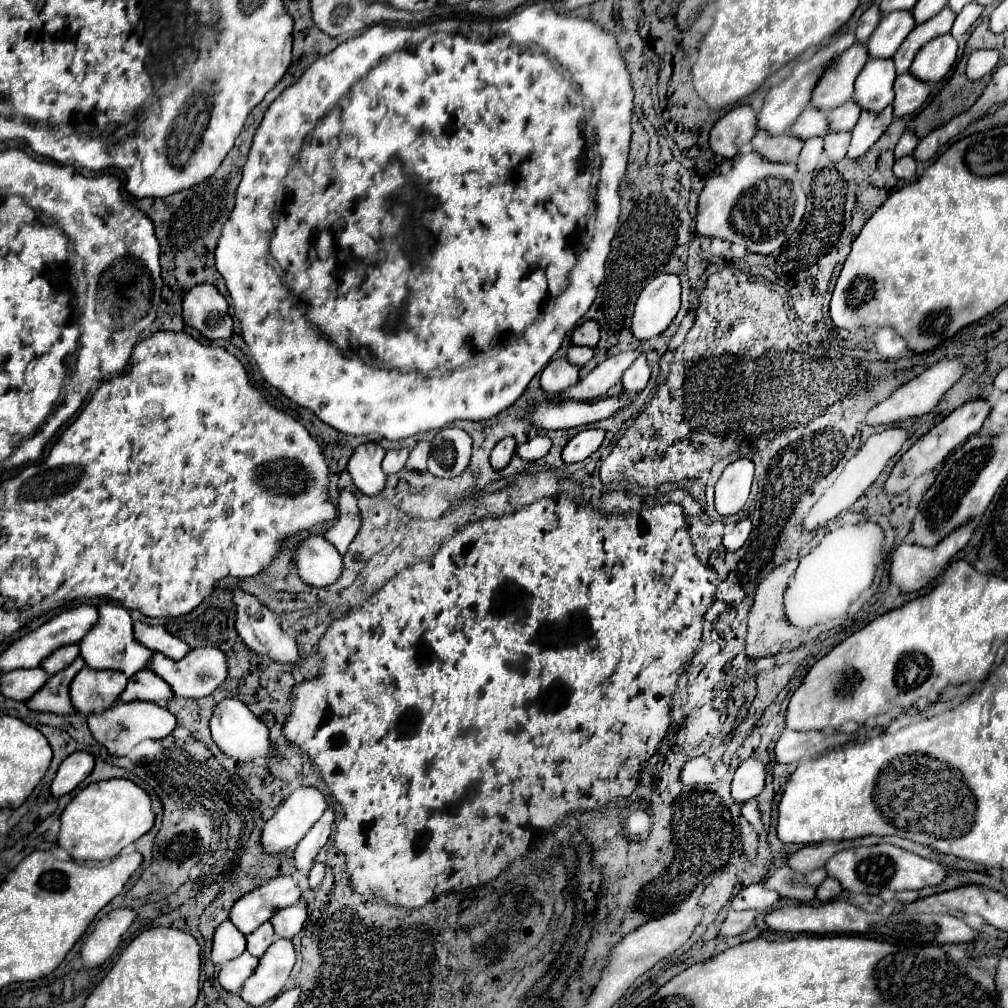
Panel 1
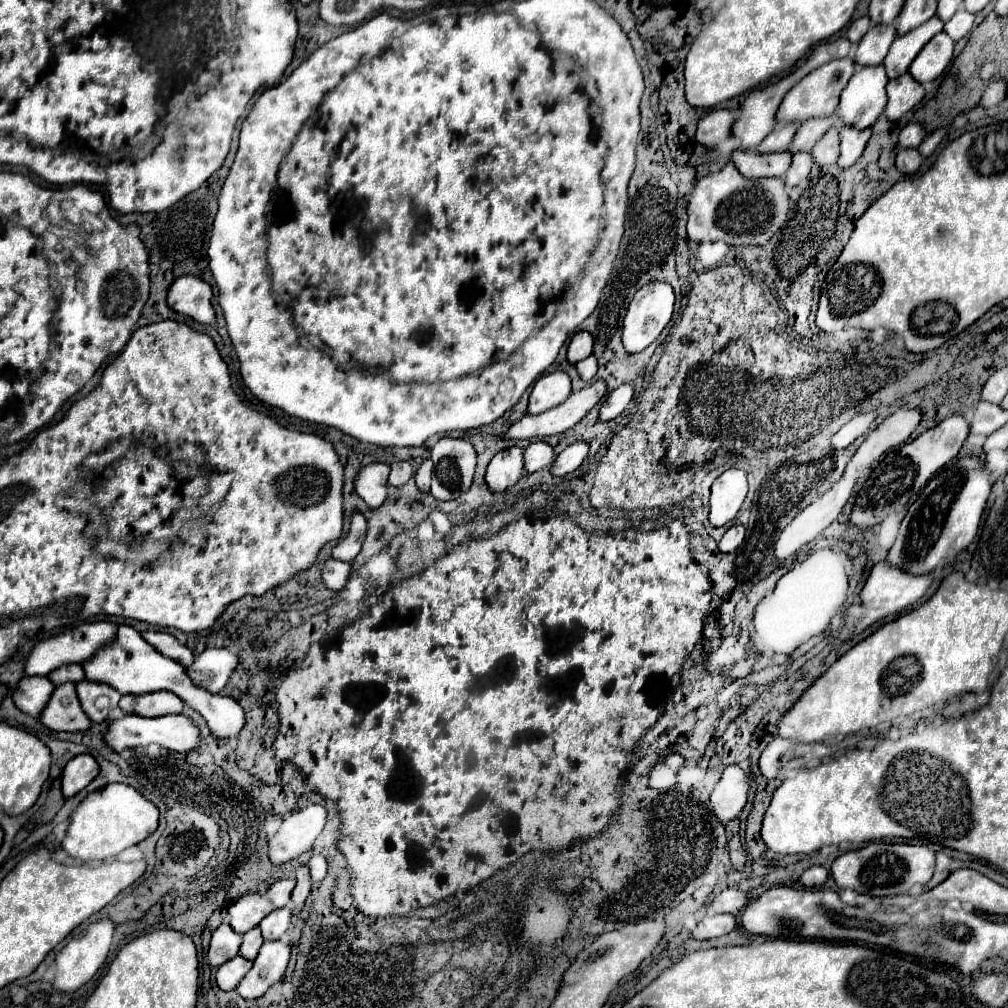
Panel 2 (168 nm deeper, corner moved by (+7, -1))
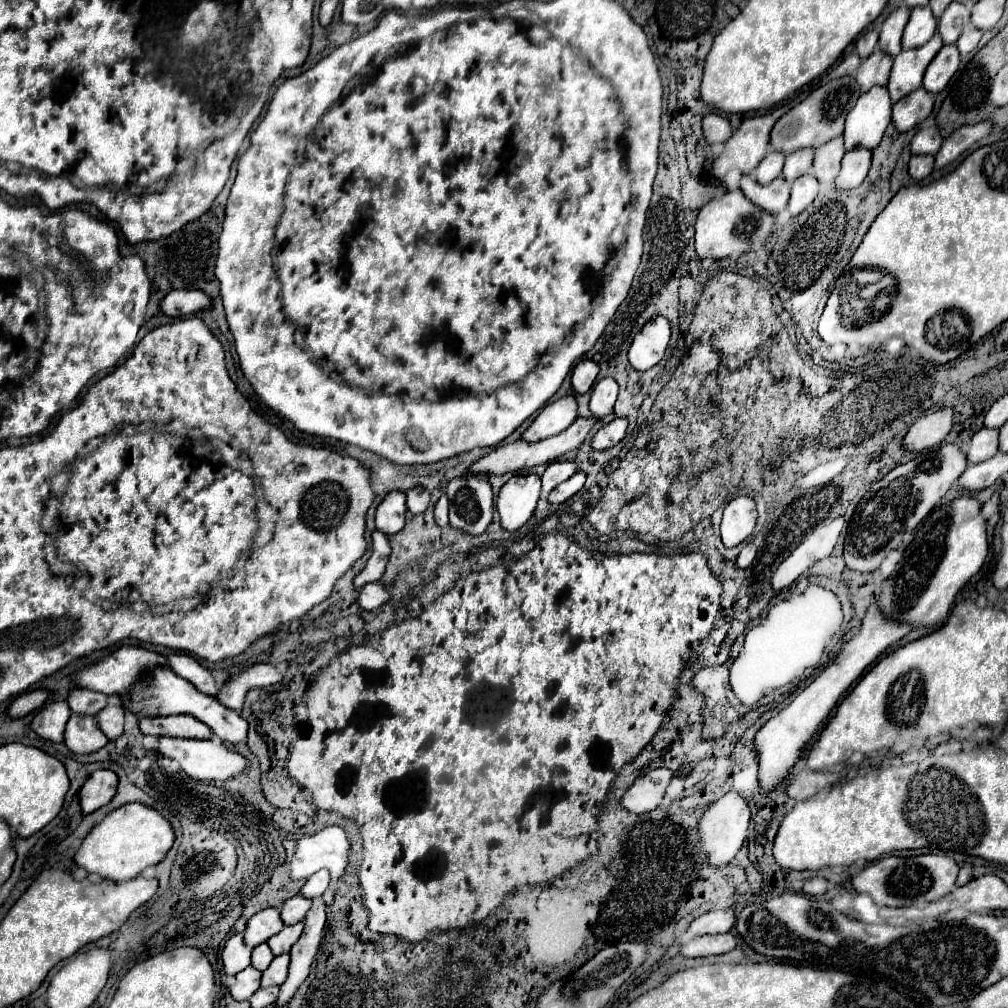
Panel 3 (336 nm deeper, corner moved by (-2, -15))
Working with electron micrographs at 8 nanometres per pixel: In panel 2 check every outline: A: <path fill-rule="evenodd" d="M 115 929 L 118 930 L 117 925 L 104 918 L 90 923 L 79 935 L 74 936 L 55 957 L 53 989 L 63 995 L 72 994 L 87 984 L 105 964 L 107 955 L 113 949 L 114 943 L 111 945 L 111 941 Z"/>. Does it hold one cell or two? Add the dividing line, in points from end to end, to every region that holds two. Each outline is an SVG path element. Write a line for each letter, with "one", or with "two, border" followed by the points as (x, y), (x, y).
A: one

